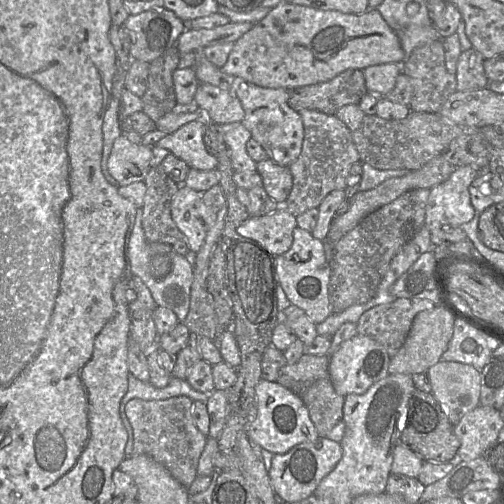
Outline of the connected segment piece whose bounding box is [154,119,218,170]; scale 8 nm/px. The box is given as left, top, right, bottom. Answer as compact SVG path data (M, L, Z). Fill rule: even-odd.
M197 119L166 134L156 145L181 158L190 168L216 170L218 160L209 153L204 144L207 119Z

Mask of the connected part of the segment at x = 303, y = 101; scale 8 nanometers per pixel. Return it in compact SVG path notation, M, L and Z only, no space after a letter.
M348 69L327 82L287 89L287 102L296 111L316 110L325 114L335 115L338 109L345 105L359 105L361 99L367 93L363 70Z

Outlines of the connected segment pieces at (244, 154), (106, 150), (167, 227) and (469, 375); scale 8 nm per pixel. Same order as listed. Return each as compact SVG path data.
M231 122L218 125L218 131L228 147L232 166L235 171L256 171L257 162L248 154L246 144L251 133L242 122Z
M112 97L106 108L103 123L103 149L101 158L101 170L106 181L115 187L119 187L118 182L111 176L108 170L108 158L111 153L113 144L117 137L121 135L121 105L120 99Z
M159 166L150 167L143 181L146 193L142 205L142 227L149 242L169 244L176 252L191 256L186 237L171 215L171 202L180 185Z
M440 360L427 371L431 393L439 402L449 421L455 426L467 413L479 406L480 371L471 365Z

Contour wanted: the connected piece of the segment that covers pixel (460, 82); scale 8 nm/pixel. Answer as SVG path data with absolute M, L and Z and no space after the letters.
M473 47L463 51L457 61L457 90L478 90L486 88L489 80L484 71L484 58Z

